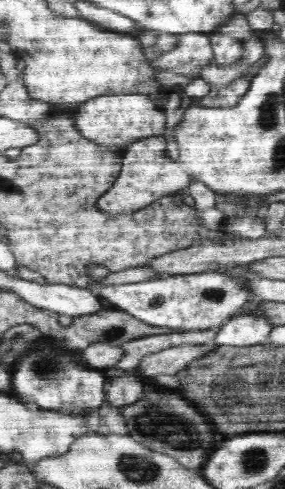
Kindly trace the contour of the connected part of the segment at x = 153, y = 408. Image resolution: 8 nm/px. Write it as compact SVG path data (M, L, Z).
M145 378L144 384L145 394L137 402L121 409L121 416L127 424L127 435L155 452L169 454L189 470L199 470L205 464L205 458L215 450L213 426L209 426L207 418L189 406L189 402L185 402L179 394L155 388L149 378Z

